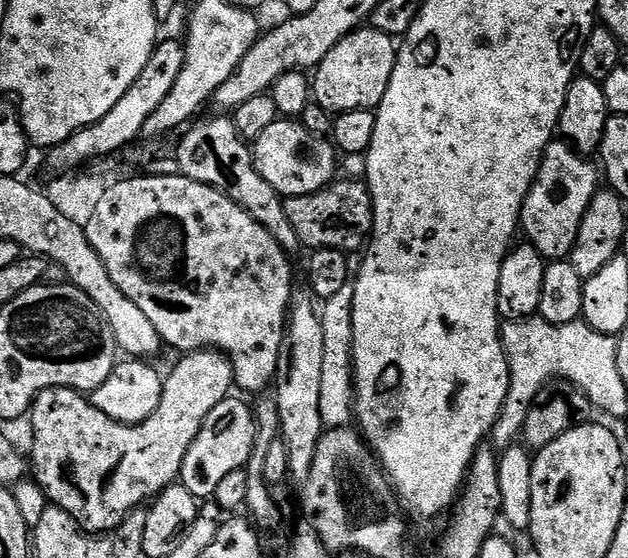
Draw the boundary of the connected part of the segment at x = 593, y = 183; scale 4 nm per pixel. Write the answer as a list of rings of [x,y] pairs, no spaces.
[[[555,140],[550,143],[549,146],[546,147],[546,151],[544,152],[544,156],[542,157],[542,163],[540,164],[540,168],[538,169],[538,175],[536,176],[536,180],[532,184],[532,188],[528,192],[528,196],[524,200],[524,204],[522,205],[522,216],[520,219],[520,230],[524,235],[526,233],[525,241],[529,243],[531,246],[535,246],[542,253],[543,258],[547,260],[566,260],[569,259],[570,250],[576,244],[576,232],[580,232],[580,220],[584,220],[584,212],[588,212],[588,204],[592,204],[592,200],[594,199],[595,194],[598,193],[600,189],[600,183],[598,183],[598,178],[600,182],[600,174],[596,169],[594,171],[594,166],[589,157],[583,156],[578,153],[577,150],[574,149],[573,146],[570,145],[569,142],[565,140]]]

